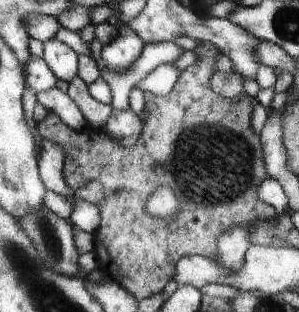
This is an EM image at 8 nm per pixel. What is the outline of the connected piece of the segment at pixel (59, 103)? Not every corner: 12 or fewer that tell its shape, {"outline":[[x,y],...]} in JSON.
{"outline":[[59,88],[36,94],[71,129],[89,126],[79,106]]}

